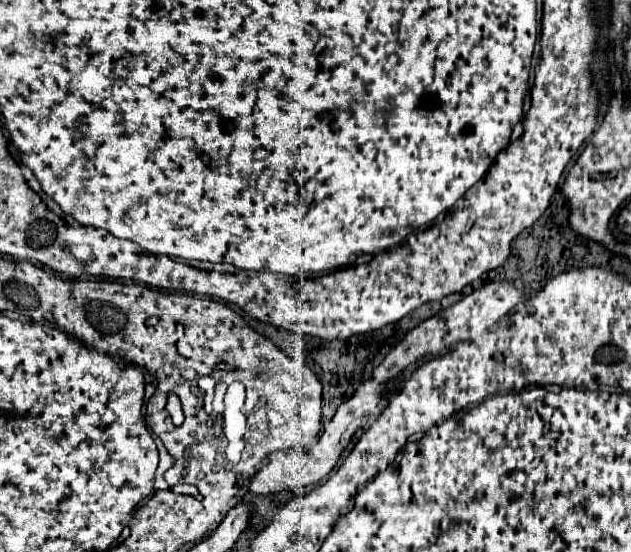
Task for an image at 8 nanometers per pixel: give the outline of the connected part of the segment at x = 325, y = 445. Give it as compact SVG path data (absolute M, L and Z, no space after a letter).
M373 379L365 381L351 399L347 399L345 403L339 405L335 417L329 423L329 431L325 431L319 441L307 451L307 453L289 453L283 459L283 453L271 455L269 463L265 463L261 467L261 471L255 473L255 477L251 479L251 493L255 495L269 495L269 493L279 493L279 491L287 491L287 489L301 489L301 487L309 487L309 485L317 485L339 461L343 449L349 445L349 441L353 439L353 435L357 431L366 430L377 419L379 415L379 399L383 393L383 385L377 385Z

